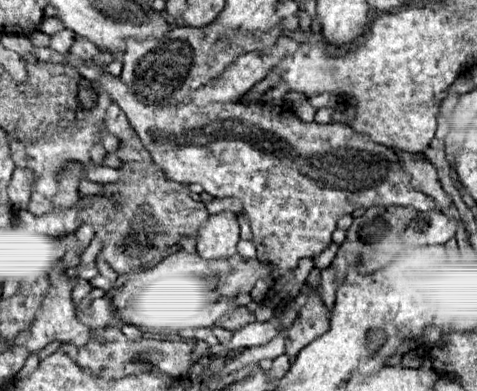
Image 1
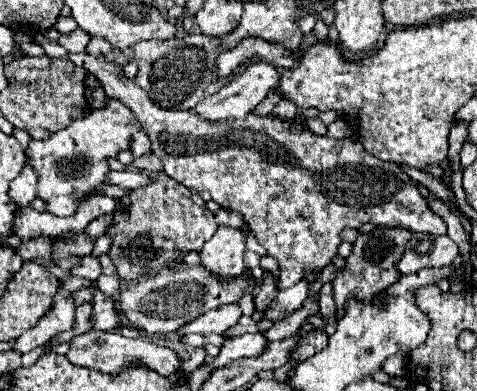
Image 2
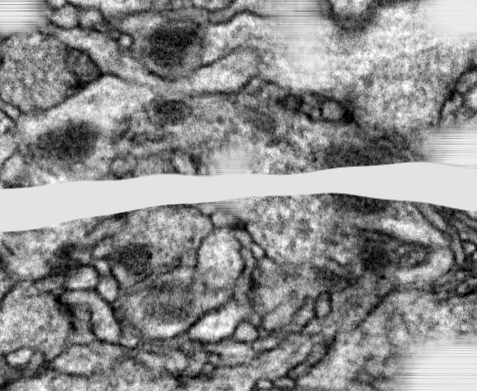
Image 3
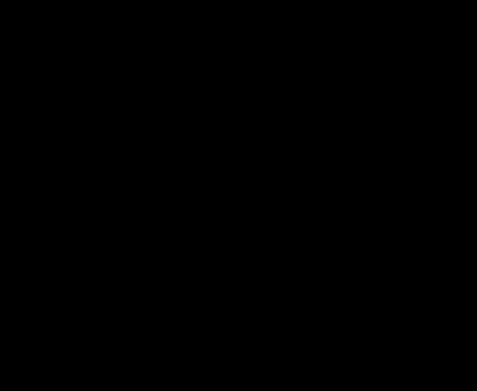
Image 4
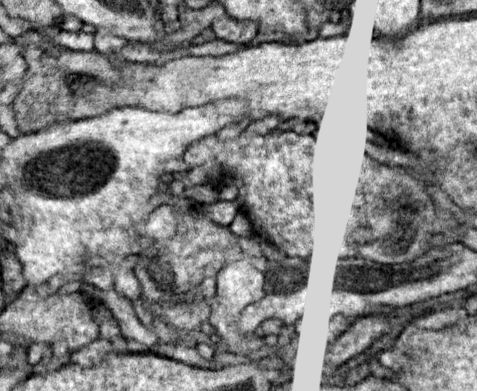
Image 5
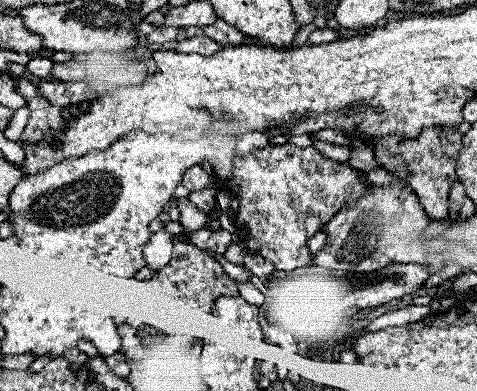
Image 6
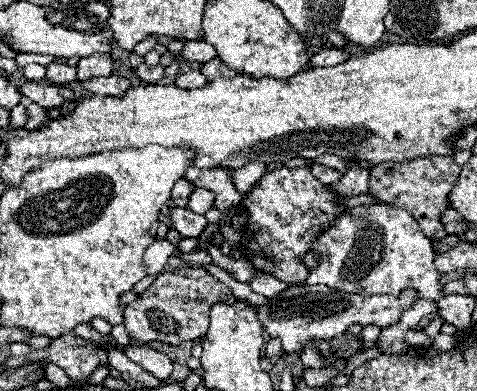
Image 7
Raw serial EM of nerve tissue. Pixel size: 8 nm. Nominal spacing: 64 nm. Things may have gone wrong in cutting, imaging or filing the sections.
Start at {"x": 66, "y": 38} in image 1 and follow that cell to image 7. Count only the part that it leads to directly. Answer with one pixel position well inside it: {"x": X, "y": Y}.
{"x": 61, "y": 75}

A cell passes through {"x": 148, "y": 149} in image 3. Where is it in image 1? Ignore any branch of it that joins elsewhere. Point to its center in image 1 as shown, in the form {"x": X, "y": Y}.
{"x": 102, "y": 174}

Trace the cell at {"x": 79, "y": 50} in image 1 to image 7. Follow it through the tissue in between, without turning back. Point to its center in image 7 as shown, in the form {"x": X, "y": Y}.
{"x": 91, "y": 67}

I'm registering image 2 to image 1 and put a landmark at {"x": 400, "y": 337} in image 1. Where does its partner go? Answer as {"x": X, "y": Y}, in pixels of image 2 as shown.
{"x": 399, "y": 355}

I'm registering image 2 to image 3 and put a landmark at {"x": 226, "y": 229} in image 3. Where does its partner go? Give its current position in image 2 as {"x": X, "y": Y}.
{"x": 229, "y": 232}

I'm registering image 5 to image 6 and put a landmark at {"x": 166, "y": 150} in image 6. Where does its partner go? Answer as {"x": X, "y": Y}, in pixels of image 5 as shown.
{"x": 168, "y": 126}

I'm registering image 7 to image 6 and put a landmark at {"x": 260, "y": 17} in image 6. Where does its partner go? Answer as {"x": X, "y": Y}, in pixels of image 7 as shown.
{"x": 257, "y": 45}

